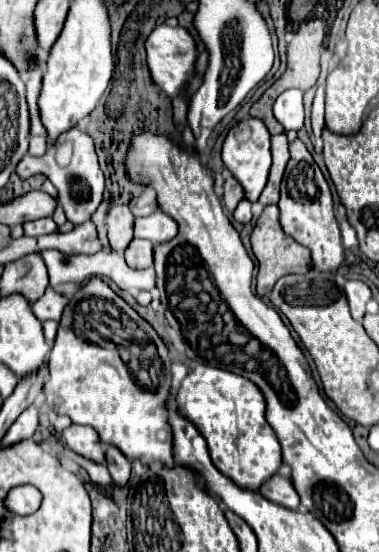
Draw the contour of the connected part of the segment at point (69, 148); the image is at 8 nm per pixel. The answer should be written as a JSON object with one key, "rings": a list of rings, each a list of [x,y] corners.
{"rings":[[[79,127],[65,131],[57,139],[57,143],[53,143],[47,149],[47,153],[43,157],[33,157],[33,155],[25,153],[25,157],[17,165],[17,173],[21,179],[31,177],[33,173],[45,175],[59,191],[57,199],[61,201],[61,207],[65,209],[67,219],[73,221],[75,225],[91,219],[91,215],[95,213],[95,209],[99,207],[101,197],[103,197],[103,171],[99,167],[95,143],[93,143],[91,135],[81,131]]]}

